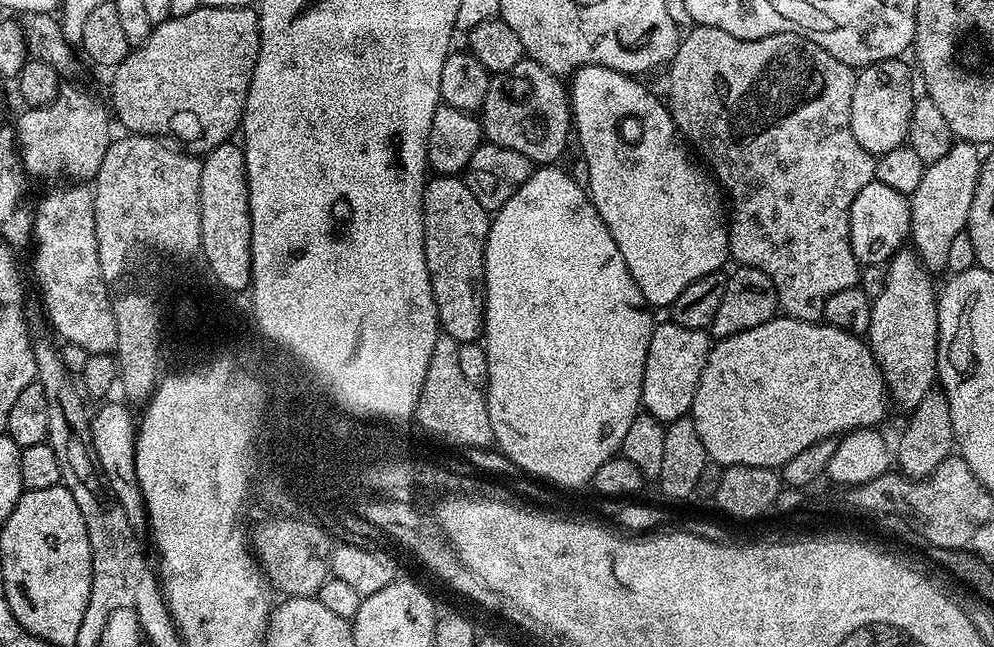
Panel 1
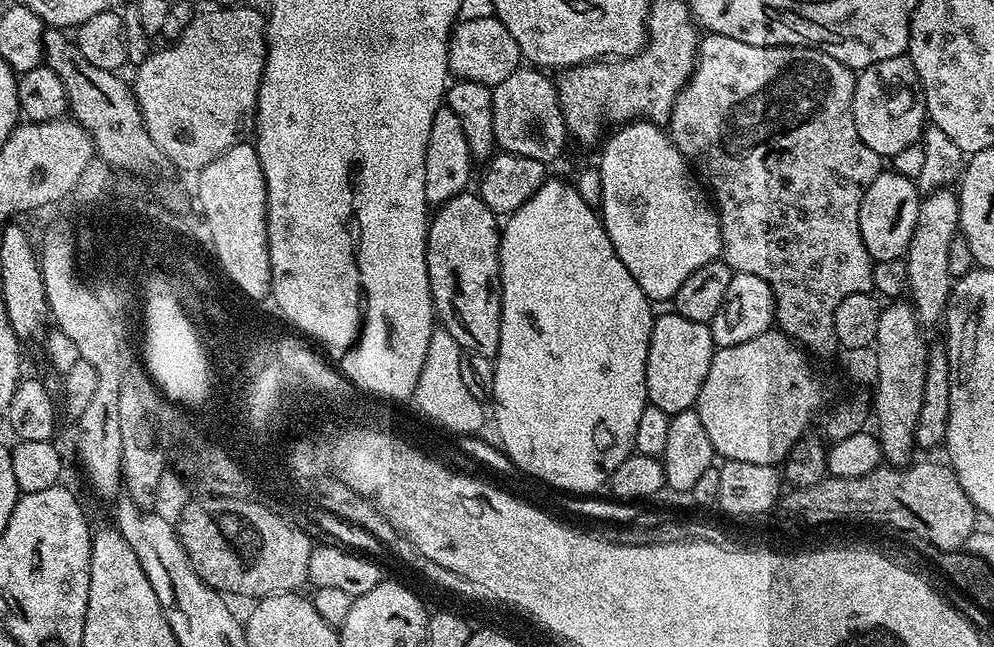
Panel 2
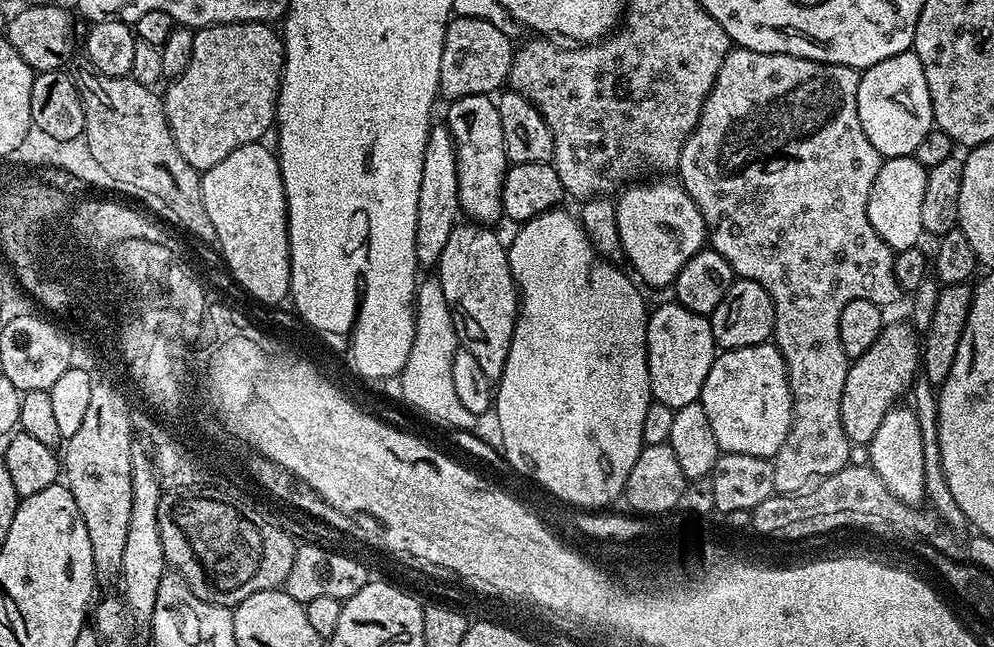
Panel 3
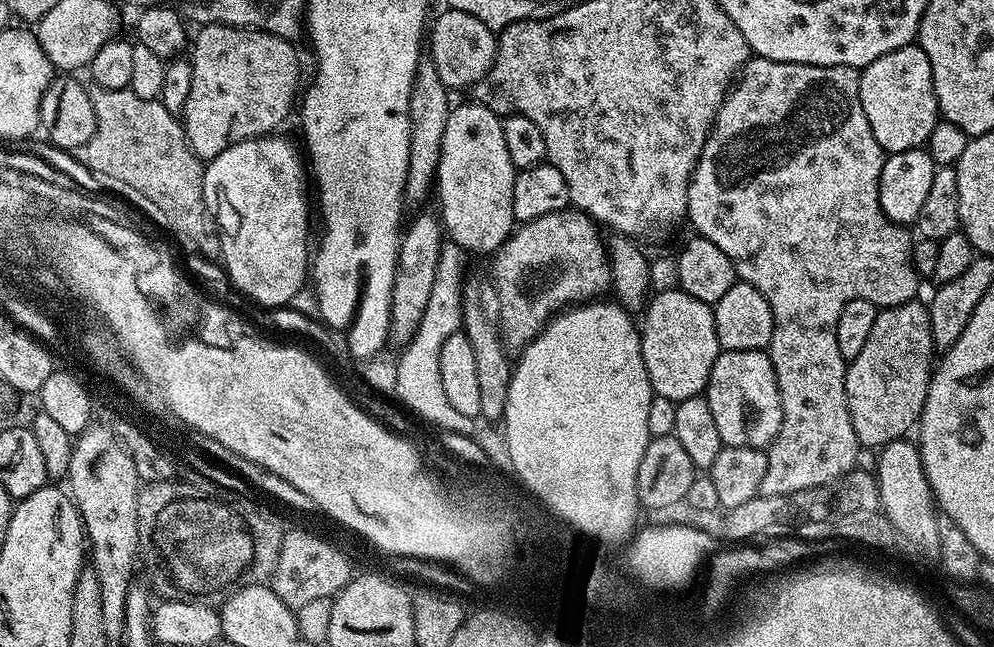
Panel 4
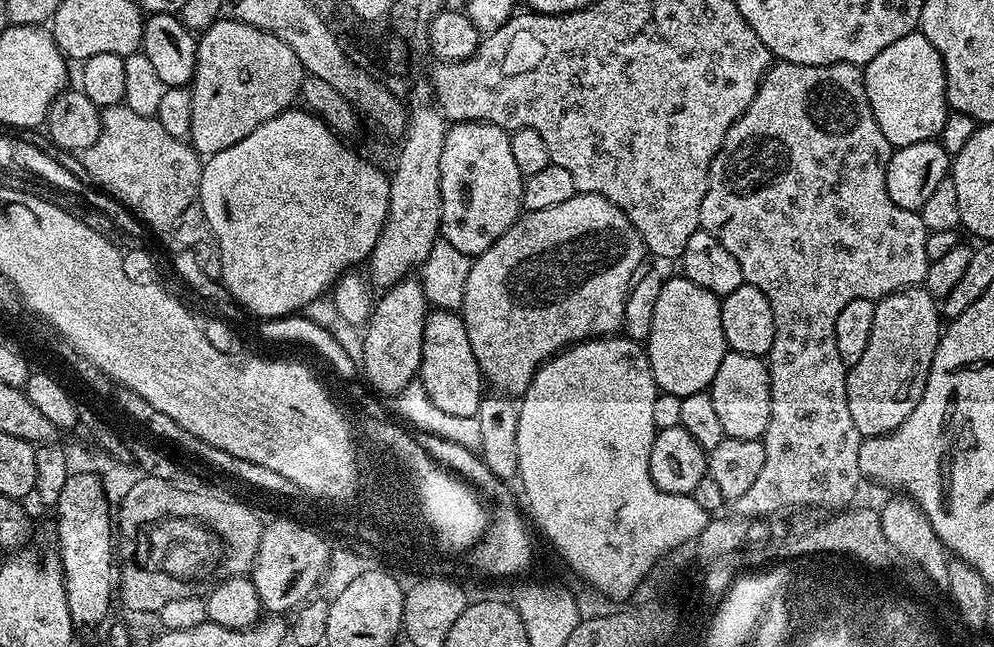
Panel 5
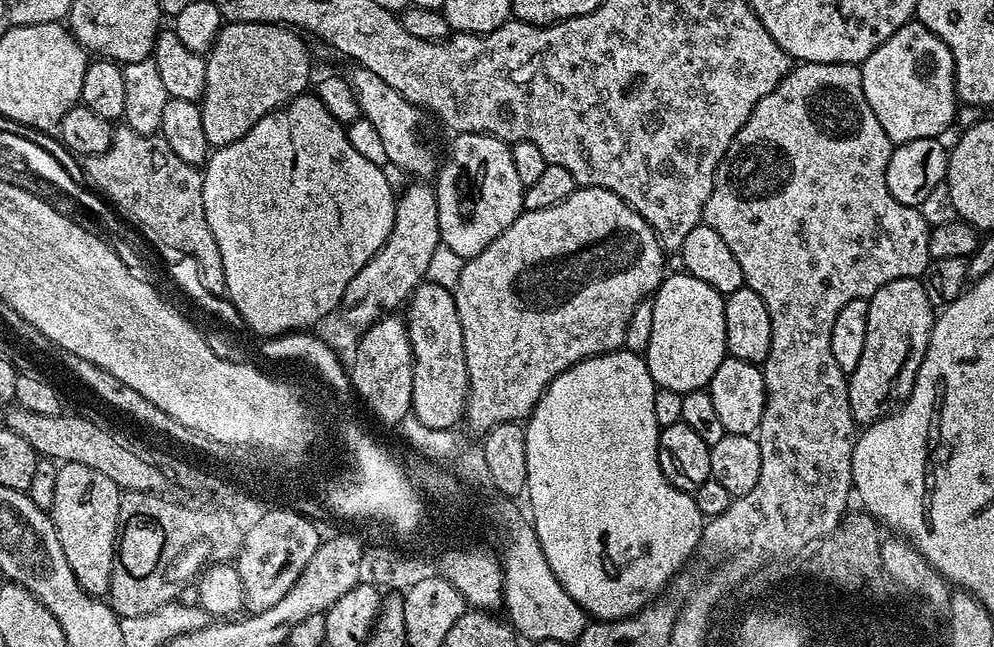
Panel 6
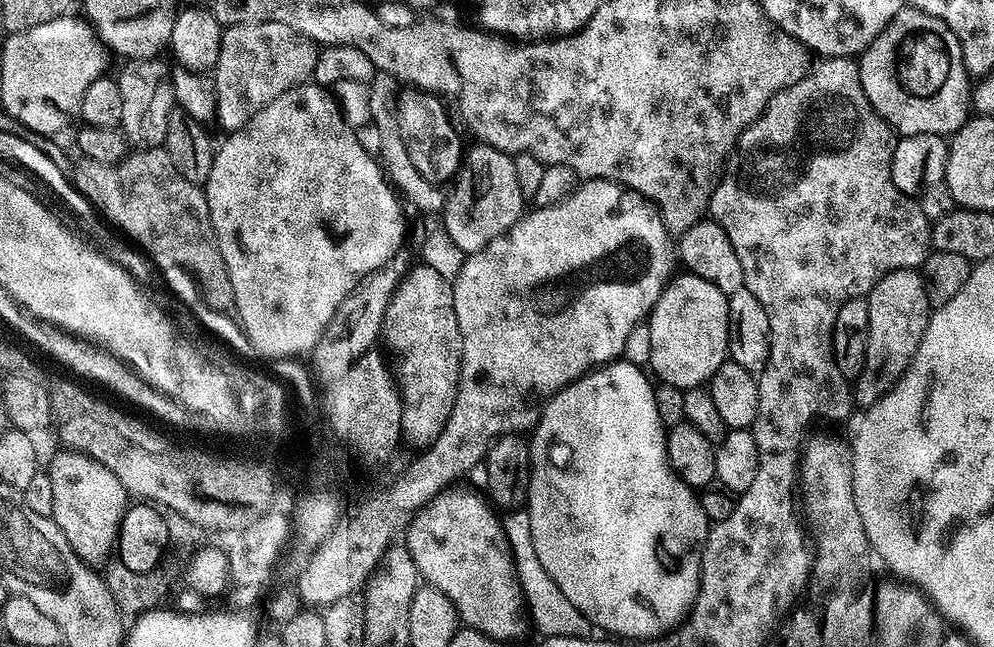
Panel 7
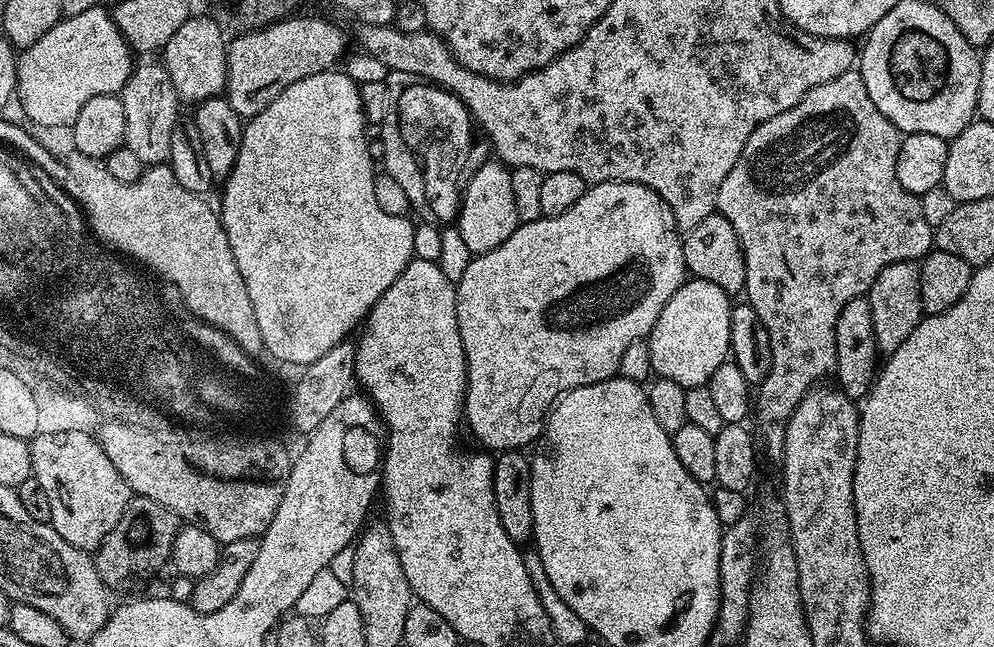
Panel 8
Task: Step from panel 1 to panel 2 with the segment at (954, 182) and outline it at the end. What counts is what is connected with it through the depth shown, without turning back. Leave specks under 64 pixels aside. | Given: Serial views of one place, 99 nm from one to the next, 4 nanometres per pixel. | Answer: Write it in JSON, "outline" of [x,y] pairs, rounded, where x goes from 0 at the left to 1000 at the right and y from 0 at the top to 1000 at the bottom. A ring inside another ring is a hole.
{"outline":[[[946,292],[927,308],[924,343],[921,345],[915,380],[909,394],[913,457],[927,505],[934,507],[945,496],[947,499],[953,484],[955,454],[960,437],[953,416],[953,400],[956,377],[965,357],[965,343],[965,308],[957,292]]]}

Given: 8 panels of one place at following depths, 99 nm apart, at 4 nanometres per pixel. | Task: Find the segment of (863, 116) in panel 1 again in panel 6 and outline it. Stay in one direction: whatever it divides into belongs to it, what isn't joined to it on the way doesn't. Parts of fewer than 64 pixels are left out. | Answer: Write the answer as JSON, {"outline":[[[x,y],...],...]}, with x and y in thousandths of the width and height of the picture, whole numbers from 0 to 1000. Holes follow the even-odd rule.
{"outline":[[[925,34],[908,37],[891,65],[883,71],[864,100],[867,139],[879,182],[887,189],[887,201],[898,224],[924,213],[949,212],[962,179],[962,104],[960,90],[948,59],[944,59]]]}

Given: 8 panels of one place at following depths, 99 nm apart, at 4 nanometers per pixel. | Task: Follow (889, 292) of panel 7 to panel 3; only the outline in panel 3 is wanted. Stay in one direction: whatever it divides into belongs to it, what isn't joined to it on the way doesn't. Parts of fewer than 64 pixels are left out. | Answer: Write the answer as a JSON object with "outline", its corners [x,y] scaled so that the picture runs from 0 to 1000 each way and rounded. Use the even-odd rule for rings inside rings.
{"outline":[[[890,499],[879,535],[871,547],[860,552],[853,564],[851,597],[847,597],[847,665],[858,688],[871,689],[879,677],[879,665],[887,658],[887,646],[902,623],[905,611],[916,601],[927,567],[927,527],[916,499]]]}

